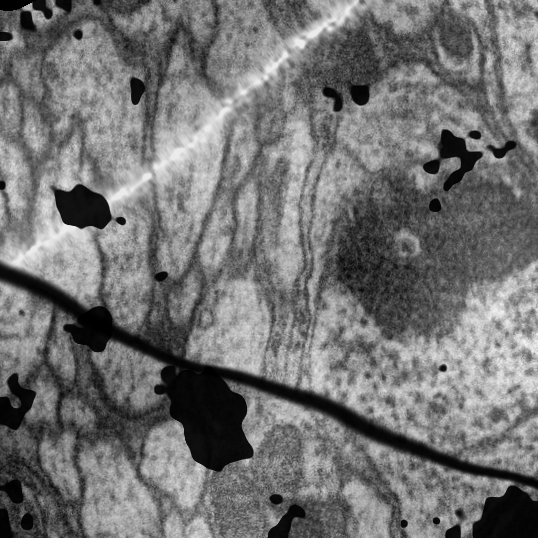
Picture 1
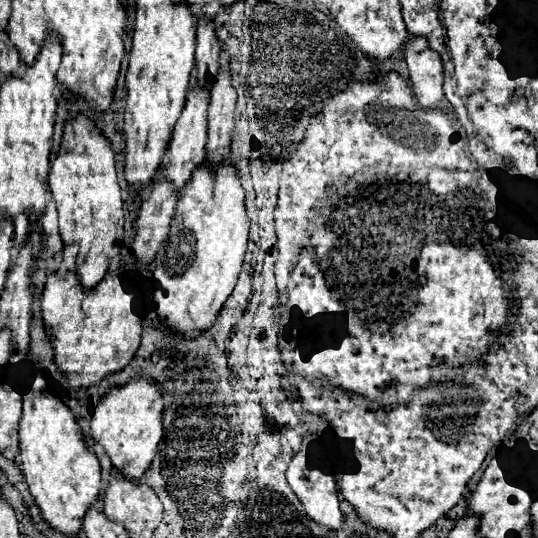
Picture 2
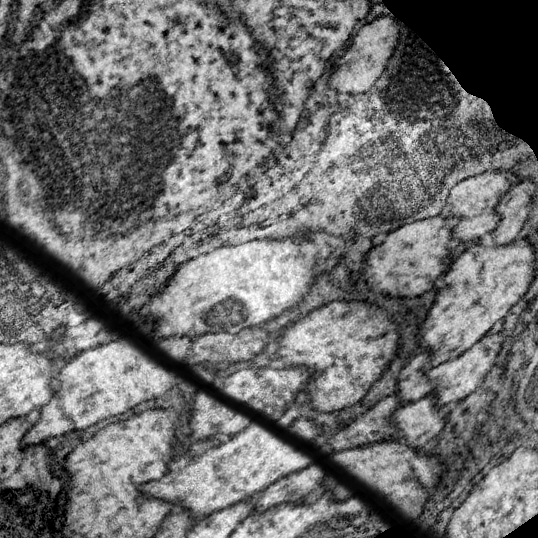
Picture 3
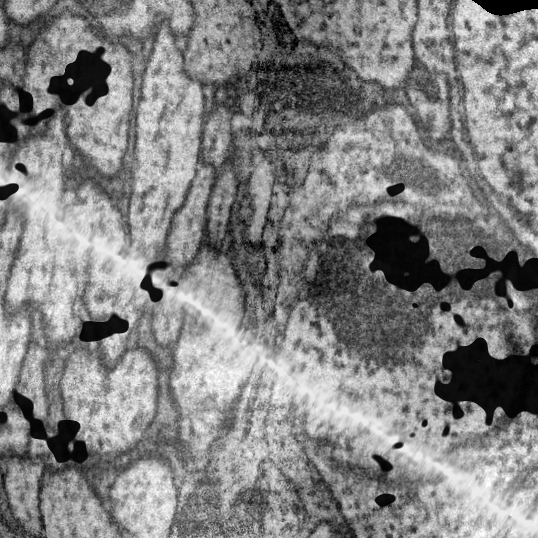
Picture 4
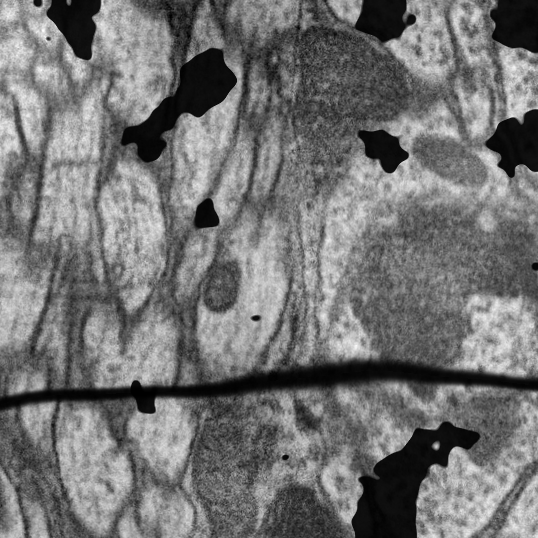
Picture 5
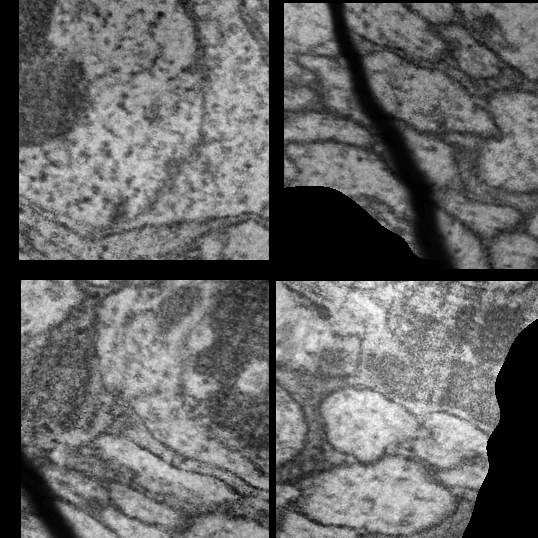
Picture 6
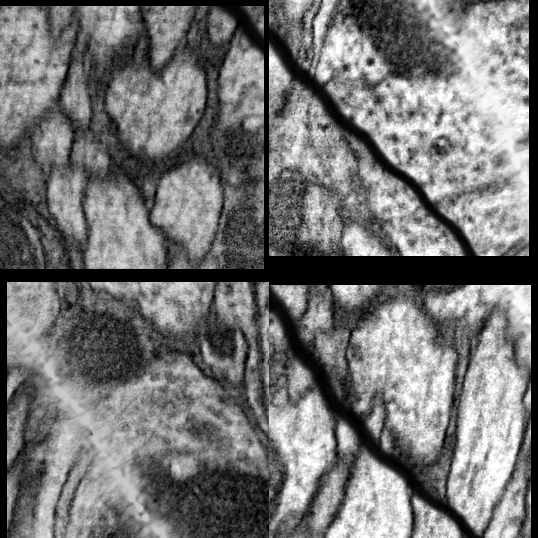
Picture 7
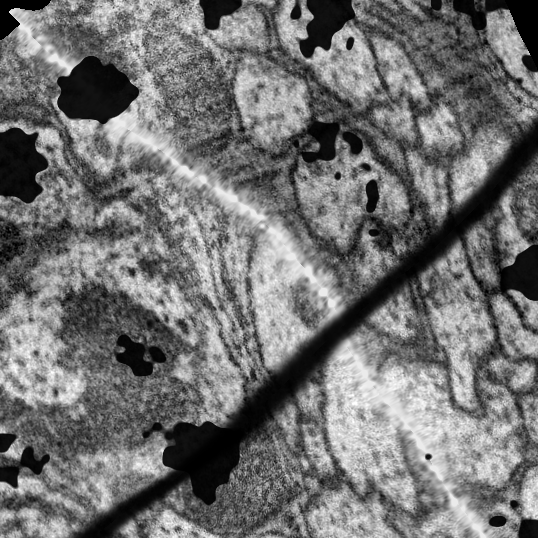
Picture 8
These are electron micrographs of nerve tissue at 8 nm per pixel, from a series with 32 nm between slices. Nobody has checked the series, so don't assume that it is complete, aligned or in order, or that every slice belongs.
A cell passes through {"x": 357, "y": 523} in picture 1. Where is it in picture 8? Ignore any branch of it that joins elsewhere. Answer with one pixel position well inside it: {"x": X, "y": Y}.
{"x": 94, "y": 138}

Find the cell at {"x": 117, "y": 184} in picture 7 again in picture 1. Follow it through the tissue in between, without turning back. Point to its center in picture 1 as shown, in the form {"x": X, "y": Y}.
{"x": 122, "y": 520}

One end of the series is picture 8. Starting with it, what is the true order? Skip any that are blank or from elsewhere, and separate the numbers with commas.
8, 2, 5, 3, 4, 6, 7, 1

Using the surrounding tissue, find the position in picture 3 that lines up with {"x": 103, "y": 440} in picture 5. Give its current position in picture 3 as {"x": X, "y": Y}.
{"x": 444, "y": 304}

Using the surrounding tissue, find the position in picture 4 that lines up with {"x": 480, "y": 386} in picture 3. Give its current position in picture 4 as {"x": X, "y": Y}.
{"x": 2, "y": 486}

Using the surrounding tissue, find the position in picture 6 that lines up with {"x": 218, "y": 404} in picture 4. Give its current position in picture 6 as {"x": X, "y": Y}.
{"x": 294, "y": 318}

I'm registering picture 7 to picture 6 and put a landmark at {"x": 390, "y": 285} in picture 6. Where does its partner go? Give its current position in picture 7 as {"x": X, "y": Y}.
{"x": 322, "y": 160}

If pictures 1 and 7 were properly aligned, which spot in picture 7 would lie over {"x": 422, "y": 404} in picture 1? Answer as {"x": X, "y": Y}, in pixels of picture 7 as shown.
{"x": 424, "y": 144}

